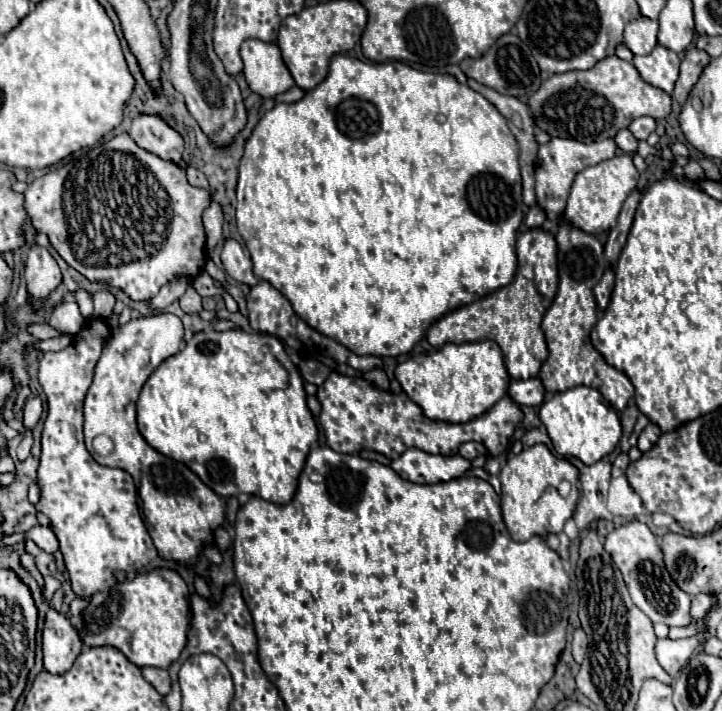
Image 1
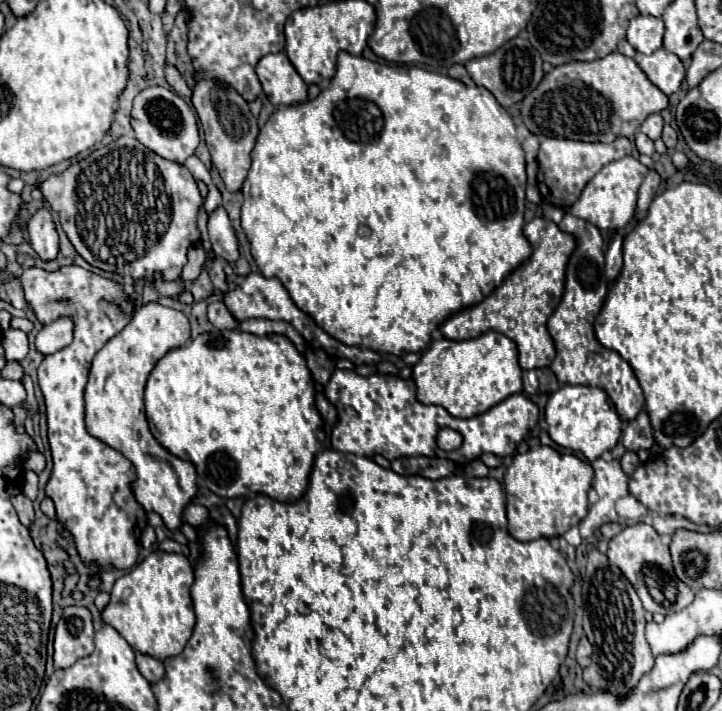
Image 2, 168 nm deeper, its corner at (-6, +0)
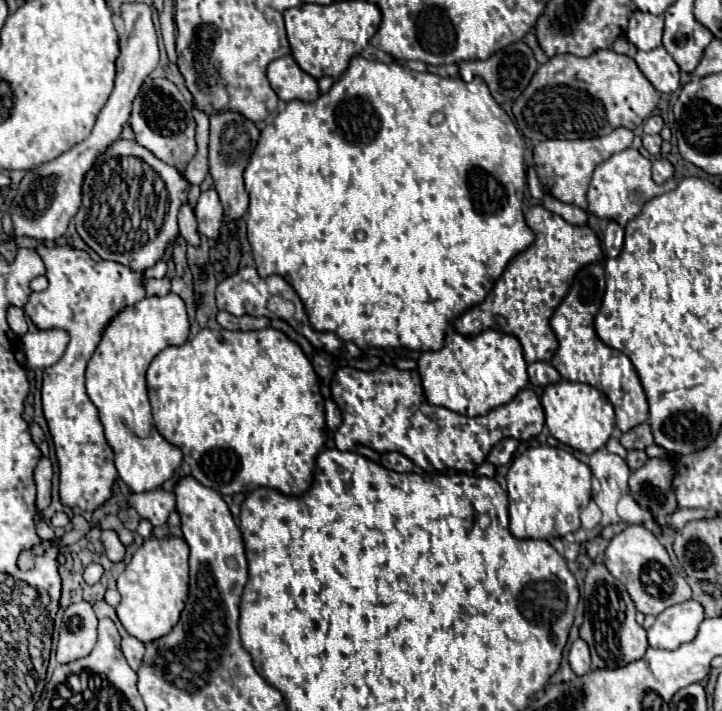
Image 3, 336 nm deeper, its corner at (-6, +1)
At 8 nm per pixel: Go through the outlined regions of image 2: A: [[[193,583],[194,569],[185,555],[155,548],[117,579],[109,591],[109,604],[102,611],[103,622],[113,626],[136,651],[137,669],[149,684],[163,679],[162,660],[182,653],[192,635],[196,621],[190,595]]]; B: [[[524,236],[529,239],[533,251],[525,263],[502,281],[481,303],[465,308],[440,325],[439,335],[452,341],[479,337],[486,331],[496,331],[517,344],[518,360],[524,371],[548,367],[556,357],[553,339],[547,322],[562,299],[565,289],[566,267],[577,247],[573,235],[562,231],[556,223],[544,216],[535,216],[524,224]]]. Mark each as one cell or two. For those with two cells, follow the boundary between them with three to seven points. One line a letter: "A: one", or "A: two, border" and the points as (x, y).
A: two, border (136, 652), (145, 652), (161, 660)
B: one

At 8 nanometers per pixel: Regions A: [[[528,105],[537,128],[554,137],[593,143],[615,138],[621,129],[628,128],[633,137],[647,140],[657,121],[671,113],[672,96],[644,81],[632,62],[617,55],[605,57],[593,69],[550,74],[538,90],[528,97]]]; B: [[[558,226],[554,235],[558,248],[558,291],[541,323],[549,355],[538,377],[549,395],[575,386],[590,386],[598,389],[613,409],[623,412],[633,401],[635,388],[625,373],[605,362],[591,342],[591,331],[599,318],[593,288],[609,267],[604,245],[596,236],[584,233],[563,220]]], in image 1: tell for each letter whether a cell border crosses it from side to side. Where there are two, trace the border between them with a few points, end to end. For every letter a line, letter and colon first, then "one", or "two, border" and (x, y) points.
A: two, border (657, 120), (652, 116), (639, 116), (628, 127)
B: one

